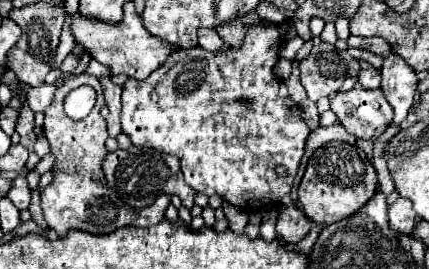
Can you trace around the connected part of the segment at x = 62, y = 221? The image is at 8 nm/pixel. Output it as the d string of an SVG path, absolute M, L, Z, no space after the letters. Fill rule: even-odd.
M83 73L79 77L65 79L65 83L57 87L53 95L53 103L45 109L43 131L51 145L51 153L57 157L57 161L53 167L55 181L43 189L41 207L43 207L43 215L45 215L49 229L55 229L59 237L67 235L67 231L71 229L79 229L87 233L113 233L115 229L121 229L127 225L151 227L163 221L165 209L171 203L171 195L159 195L153 205L141 207L141 209L127 207L127 205L115 205L115 197L111 195L111 189L107 187L107 181L103 179L103 171L99 167L99 163L107 155L107 149L103 143L107 139L107 125L105 125L105 119L99 115L99 109L103 105L105 105L105 99L103 99L103 89L101 89L99 79ZM81 85L91 85L95 89L97 103L85 119L73 121L65 115L63 101L67 93L71 91L71 87L81 87Z

